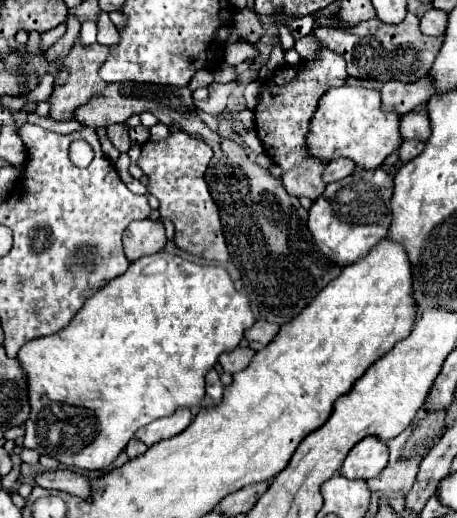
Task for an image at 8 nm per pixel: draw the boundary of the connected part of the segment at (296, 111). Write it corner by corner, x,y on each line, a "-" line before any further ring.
320,46
314,52
312,60
300,60
296,66
284,64
282,68
276,68
266,82
262,82
260,100
254,108
256,132
268,158
284,170
282,184
286,192
296,198
308,196
310,200
316,200
326,188
326,182
322,180
326,162
310,154
306,138
310,134
310,120
314,116
318,100
328,88
342,86
346,78
348,74
344,56
328,50
326,46

